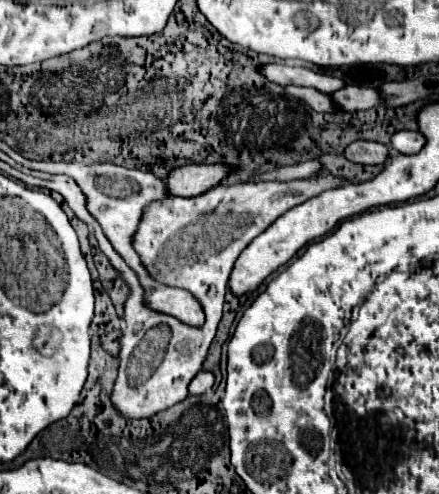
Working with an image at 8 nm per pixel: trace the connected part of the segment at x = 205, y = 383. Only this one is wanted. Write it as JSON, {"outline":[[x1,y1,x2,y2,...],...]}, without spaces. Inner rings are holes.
{"outline":[[202,369,198,377,194,377,194,381,190,383,190,395,202,395,204,391,212,389,212,385,214,385,214,373]]}

